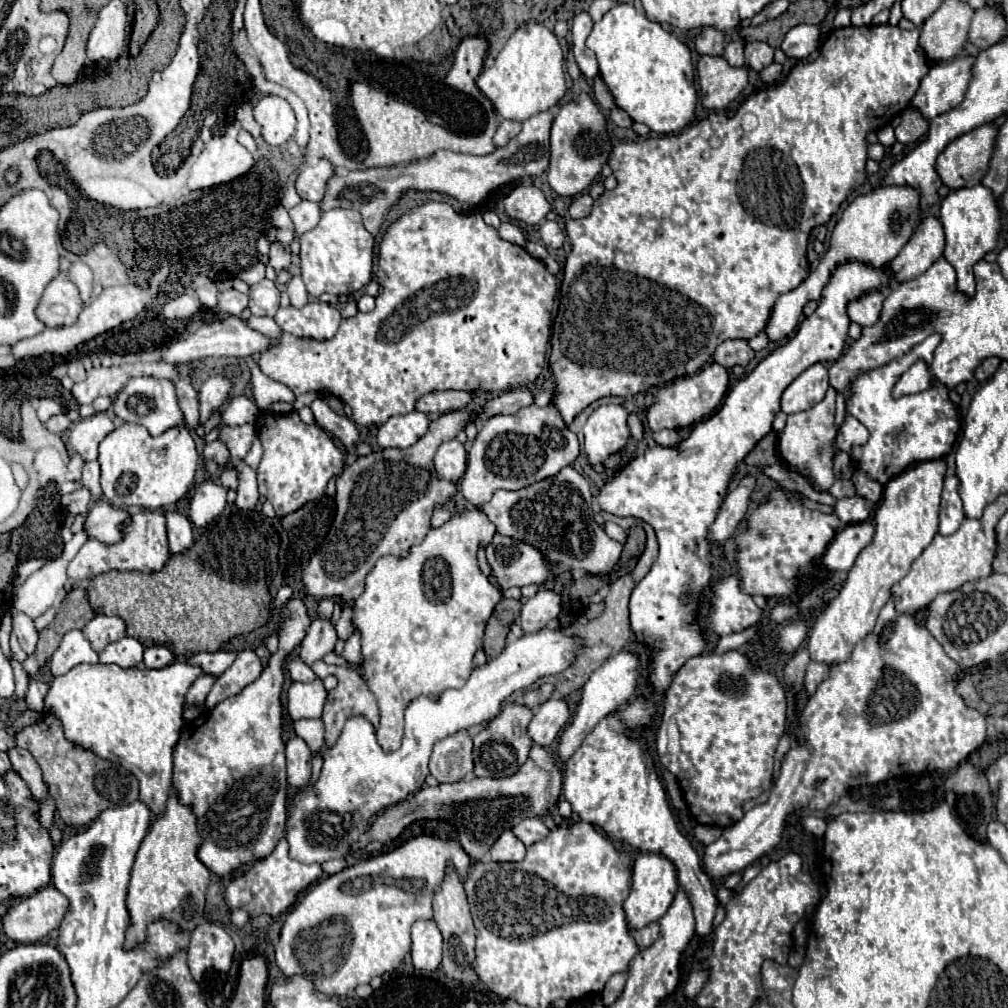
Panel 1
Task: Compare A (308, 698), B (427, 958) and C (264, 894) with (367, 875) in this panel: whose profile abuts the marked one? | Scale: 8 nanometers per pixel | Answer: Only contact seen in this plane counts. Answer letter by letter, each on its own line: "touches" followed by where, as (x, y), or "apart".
A: apart
B: touches (411, 929)
C: touches (301, 894)

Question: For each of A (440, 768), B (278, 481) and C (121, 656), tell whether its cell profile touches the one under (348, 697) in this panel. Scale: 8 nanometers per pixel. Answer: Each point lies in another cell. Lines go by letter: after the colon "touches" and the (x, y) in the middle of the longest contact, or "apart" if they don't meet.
A: apart
B: apart
C: apart

